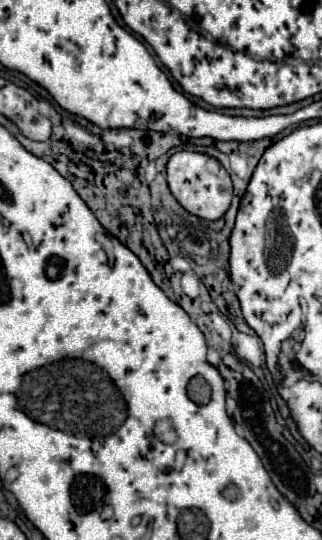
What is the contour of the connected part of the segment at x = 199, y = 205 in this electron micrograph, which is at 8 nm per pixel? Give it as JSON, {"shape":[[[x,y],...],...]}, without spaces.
{"shape":[[[177,151],[171,155],[167,163],[167,183],[173,193],[173,197],[193,215],[201,219],[215,221],[225,215],[225,211],[231,205],[231,195],[233,195],[233,183],[229,173],[219,167],[217,173],[213,173],[209,167],[209,157],[203,153],[193,153],[193,151]]]}

